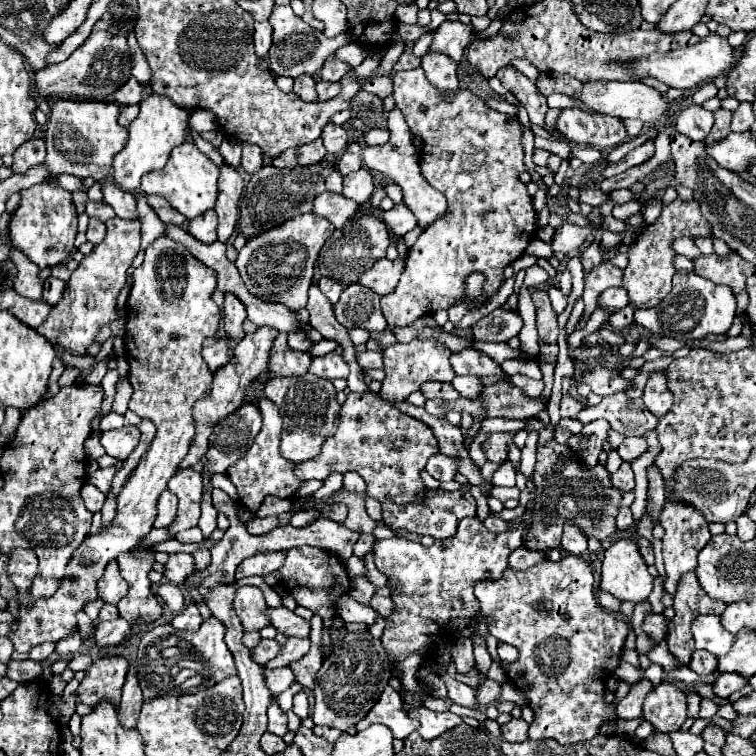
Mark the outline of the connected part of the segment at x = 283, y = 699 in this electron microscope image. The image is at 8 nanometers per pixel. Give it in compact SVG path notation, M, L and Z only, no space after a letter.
M294 682L290 688L278 695L278 703L283 711L288 711L293 707L293 698L298 692L303 691L304 687L298 682Z

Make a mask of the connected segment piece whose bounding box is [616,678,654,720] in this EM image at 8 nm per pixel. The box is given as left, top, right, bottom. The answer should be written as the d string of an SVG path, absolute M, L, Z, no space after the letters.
M642 678L640 682L632 684L630 686L630 692L624 700L618 702L616 706L616 714L618 718L624 718L624 720L632 720L632 718L638 718L642 716L642 702L646 698L646 694L652 690L652 682L648 678Z

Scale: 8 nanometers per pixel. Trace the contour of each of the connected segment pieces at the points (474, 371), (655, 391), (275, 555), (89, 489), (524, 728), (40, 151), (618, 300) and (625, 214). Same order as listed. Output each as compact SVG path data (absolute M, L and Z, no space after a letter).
M466 348L458 354L452 354L450 364L454 368L456 374L470 374L470 376L494 376L498 380L510 380L502 368L498 366L498 362L494 362L488 354L482 354L480 350L472 350Z
M664 370L650 374L642 400L650 412L660 414L660 412L670 410L670 406L674 404L674 394L670 392L670 388L666 388L666 372Z
M272 552L272 554L254 554L238 564L236 580L246 576L264 576L268 572L280 570L284 566L286 554L284 552Z
M86 482L84 488L82 488L82 500L84 500L84 506L86 506L90 512L100 512L106 496L104 496L100 490L96 490L90 482Z
M512 718L510 722L502 724L502 734L508 742L524 742L528 740L528 722L522 718Z
M30 140L24 142L22 146L18 146L18 150L14 152L14 164L12 170L18 174L24 174L30 166L42 164L46 156L46 148L44 148L44 140Z
M610 288L610 290L602 292L600 302L602 302L602 308L616 312L616 310L620 310L628 304L628 294L626 294L624 288Z
M630 200L630 202L626 202L626 204L616 204L612 216L618 218L618 220L628 220L630 216L634 216L634 214L638 214L638 212L644 212L646 204L648 204L648 202L642 202L642 200Z

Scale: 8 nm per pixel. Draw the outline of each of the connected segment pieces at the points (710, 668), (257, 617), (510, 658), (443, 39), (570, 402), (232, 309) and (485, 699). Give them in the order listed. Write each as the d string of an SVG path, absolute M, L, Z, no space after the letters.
M694 650L692 654L692 660L688 664L694 672L698 674L710 674L714 672L714 666L716 666L716 656L706 652L706 650Z
M242 586L236 590L236 614L242 620L244 630L262 630L270 626L270 618L266 618L268 604L264 600L264 592L254 586Z
M498 644L498 656L500 656L500 660L504 662L504 664L510 664L510 662L516 662L518 660L518 650L514 648L514 646L510 646L510 644Z
M446 20L440 24L440 28L434 34L434 42L430 46L432 52L442 52L448 54L450 58L454 58L456 62L462 60L464 48L476 38L478 34L474 32L472 24L462 24L460 20L452 22Z
M570 394L562 396L562 404L560 404L560 416L562 418L576 418L580 410L582 410L582 404L576 398L572 398Z
M224 294L222 312L224 312L224 330L232 338L232 342L230 342L230 356L232 356L236 342L244 336L242 322L246 320L246 306L242 306L242 302L238 302L238 298L234 298L234 294Z
M488 678L488 680L482 684L480 694L476 696L480 708L486 708L486 706L490 706L490 704L496 704L496 698L500 696L500 692L502 692L502 684Z

